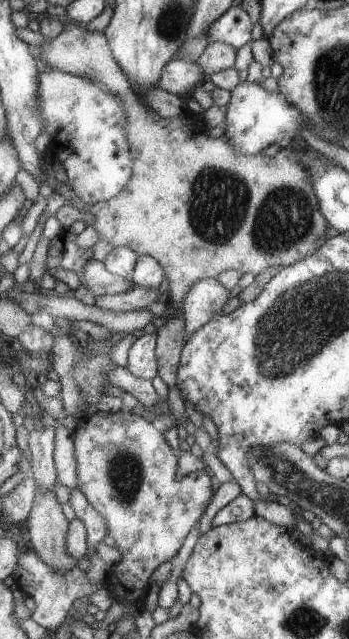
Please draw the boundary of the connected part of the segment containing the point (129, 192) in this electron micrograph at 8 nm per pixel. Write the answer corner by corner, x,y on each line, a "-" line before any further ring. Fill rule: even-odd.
65,20
64,29
58,37
49,38
40,47
32,46
32,49
36,59
46,61
52,68
96,80
121,101
133,150
133,179
118,197
92,204
87,210
93,215
92,226
98,233
98,240
108,241
114,248
128,246
139,255
151,255
165,269
170,281
167,296
174,301
177,312
163,326
156,328
158,373
168,385
167,403
177,425
191,431
186,402
177,388
178,368
187,342
184,299
189,289
204,278
216,278
222,272
232,269
240,270
241,273
252,272
254,275
262,273
268,267
279,267
282,270
314,253
316,241
326,233
329,223
321,212
309,170
301,159
312,148
303,139
296,138
285,142
273,157
268,157
263,152
246,155
238,152
224,135
214,139
207,131
196,133
189,125
184,127
176,121
162,119
134,91
113,54
105,30
90,32
82,24

